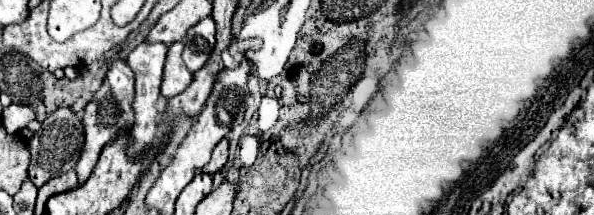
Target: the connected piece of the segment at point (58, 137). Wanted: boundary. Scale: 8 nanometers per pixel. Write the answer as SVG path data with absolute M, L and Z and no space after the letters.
M58 108L54 114L50 114L42 122L40 130L36 130L32 134L32 138L28 140L28 148L30 148L28 176L30 176L30 180L40 188L50 178L72 170L80 158L82 146L84 146L84 128L82 128L80 116L74 114L70 108Z

